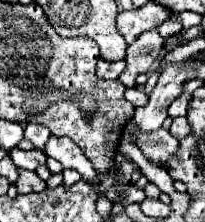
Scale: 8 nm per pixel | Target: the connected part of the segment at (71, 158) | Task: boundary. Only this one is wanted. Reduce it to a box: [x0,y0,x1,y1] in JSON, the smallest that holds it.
[44,136,96,182]

